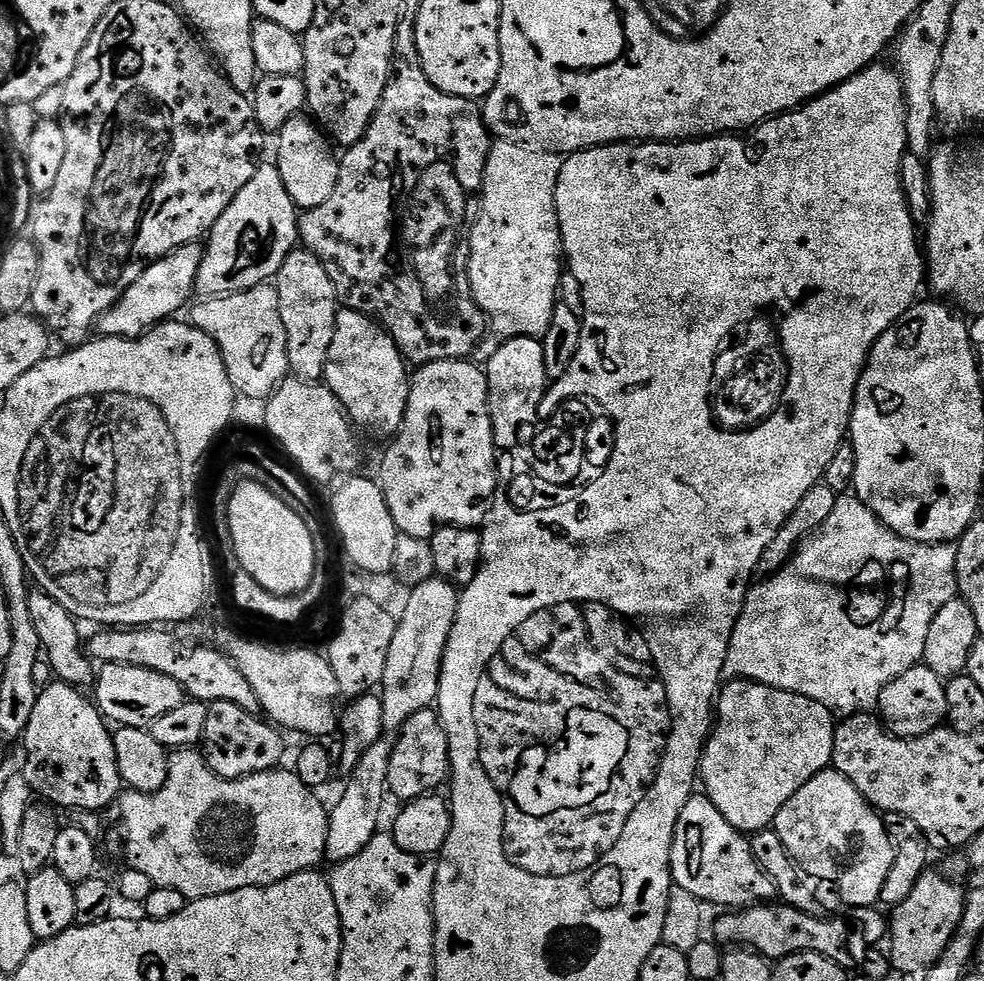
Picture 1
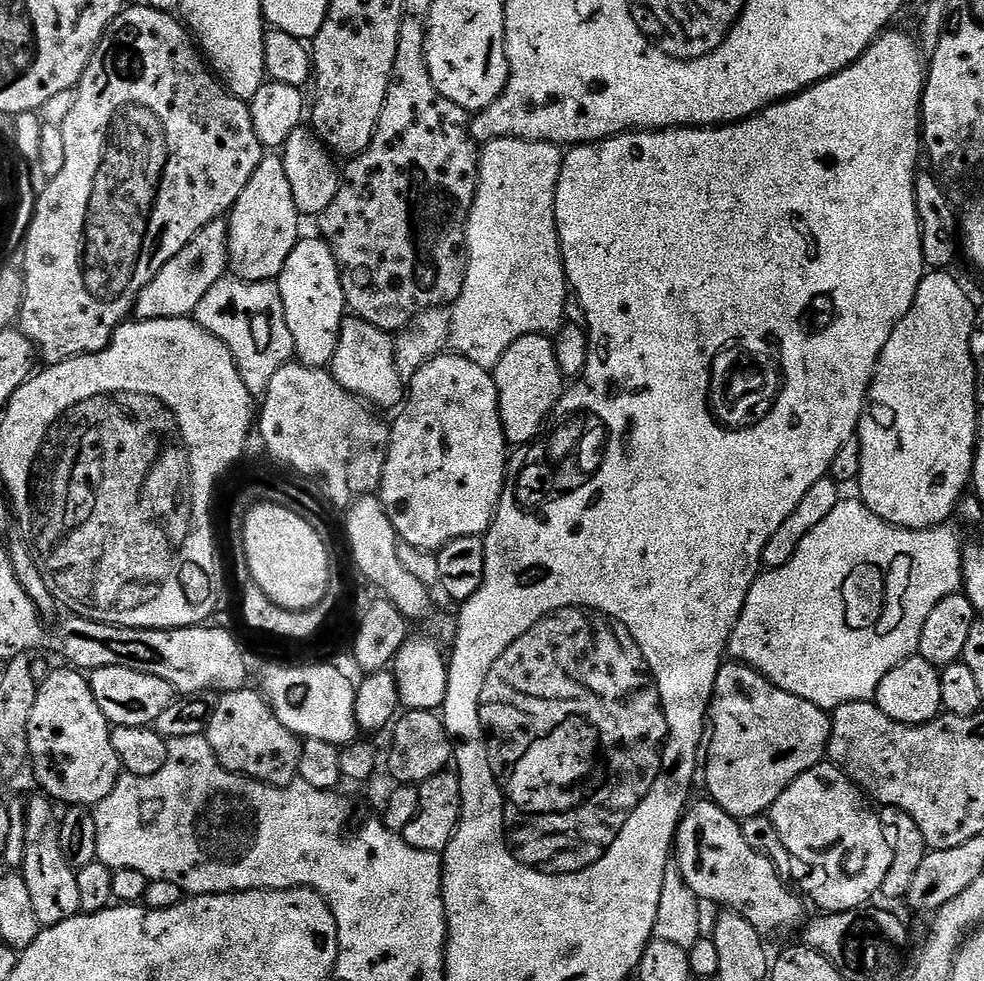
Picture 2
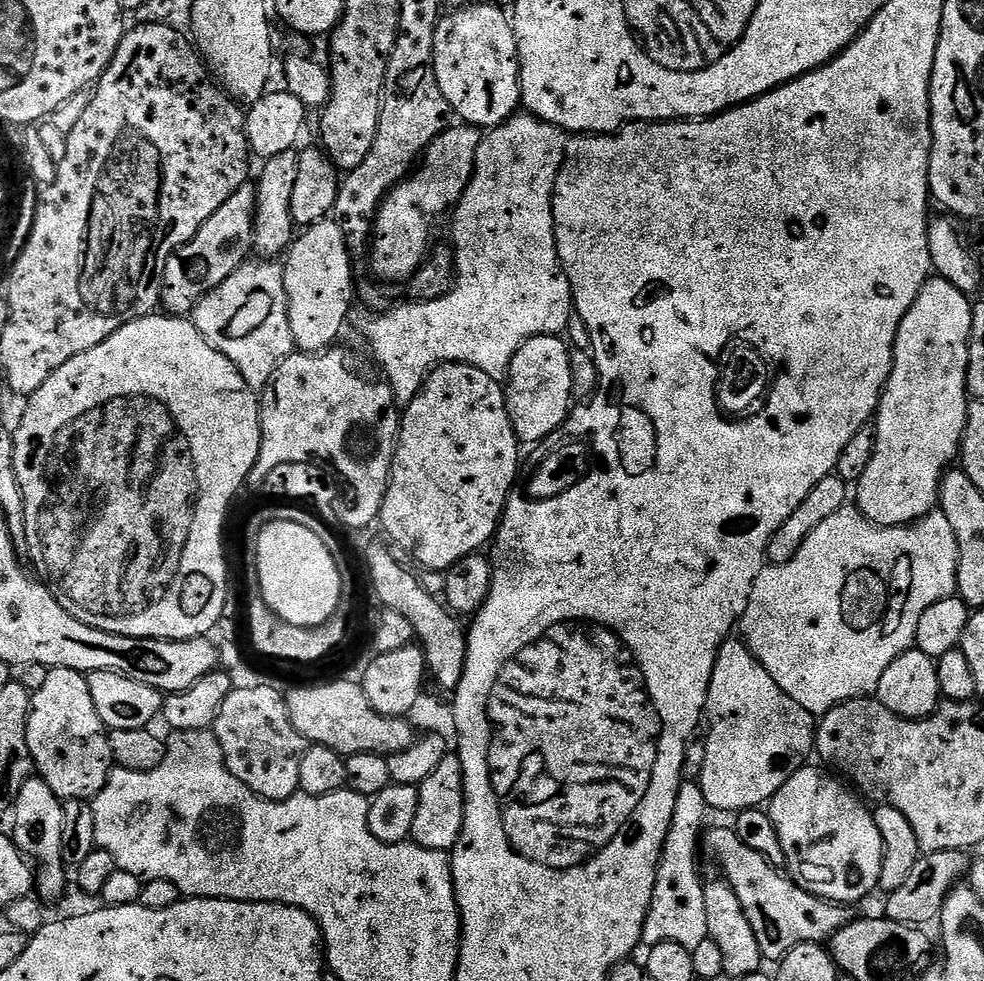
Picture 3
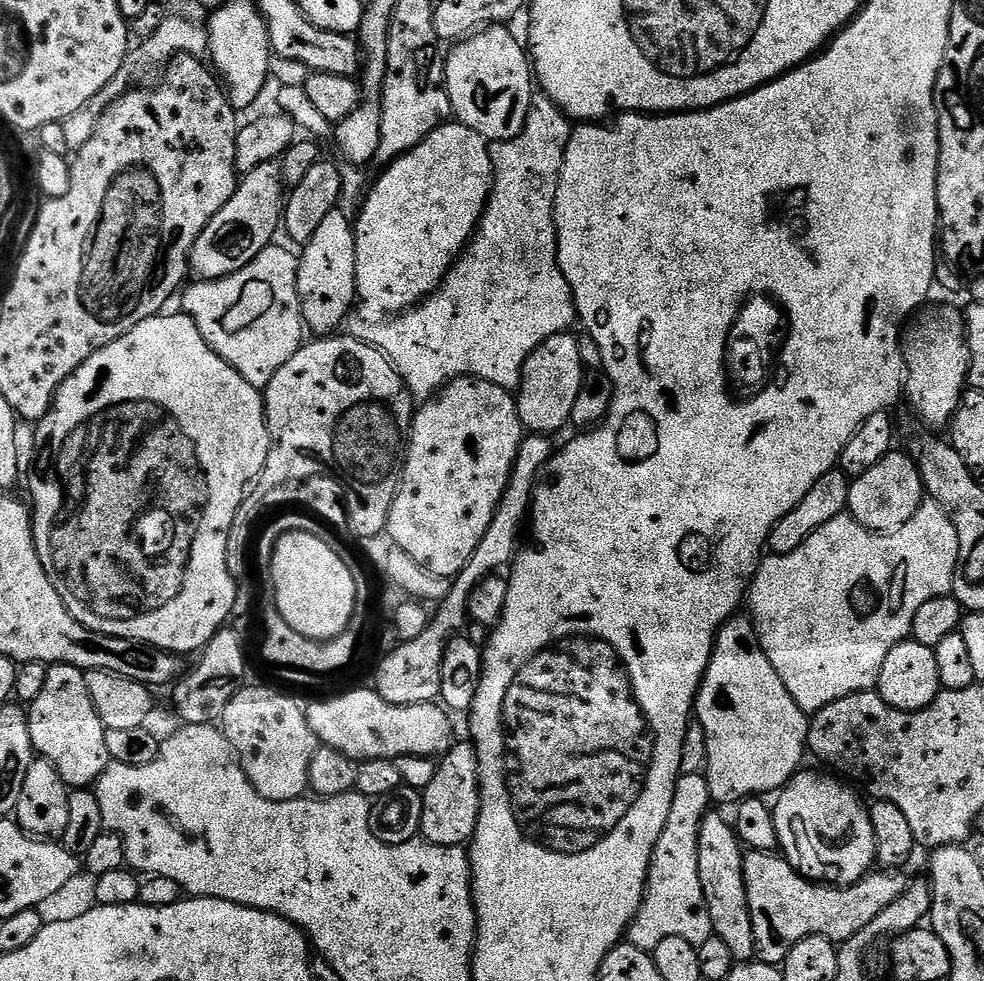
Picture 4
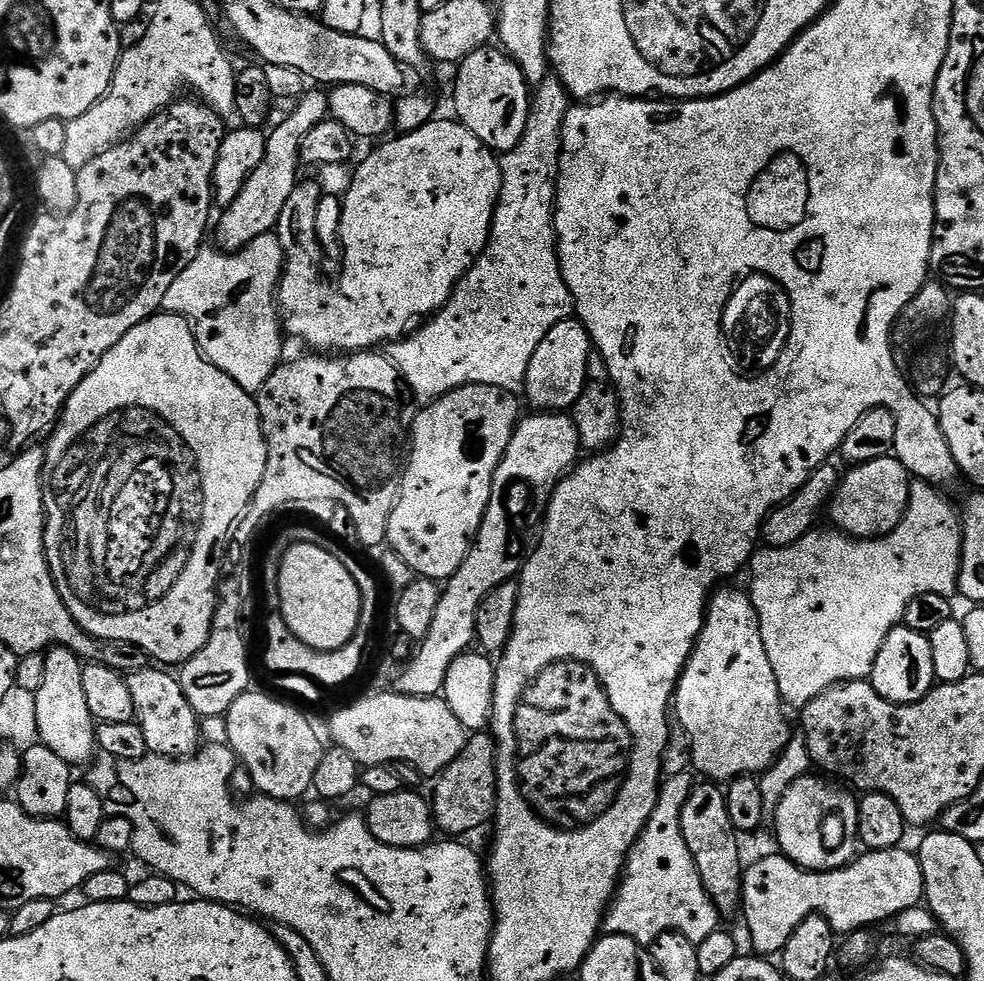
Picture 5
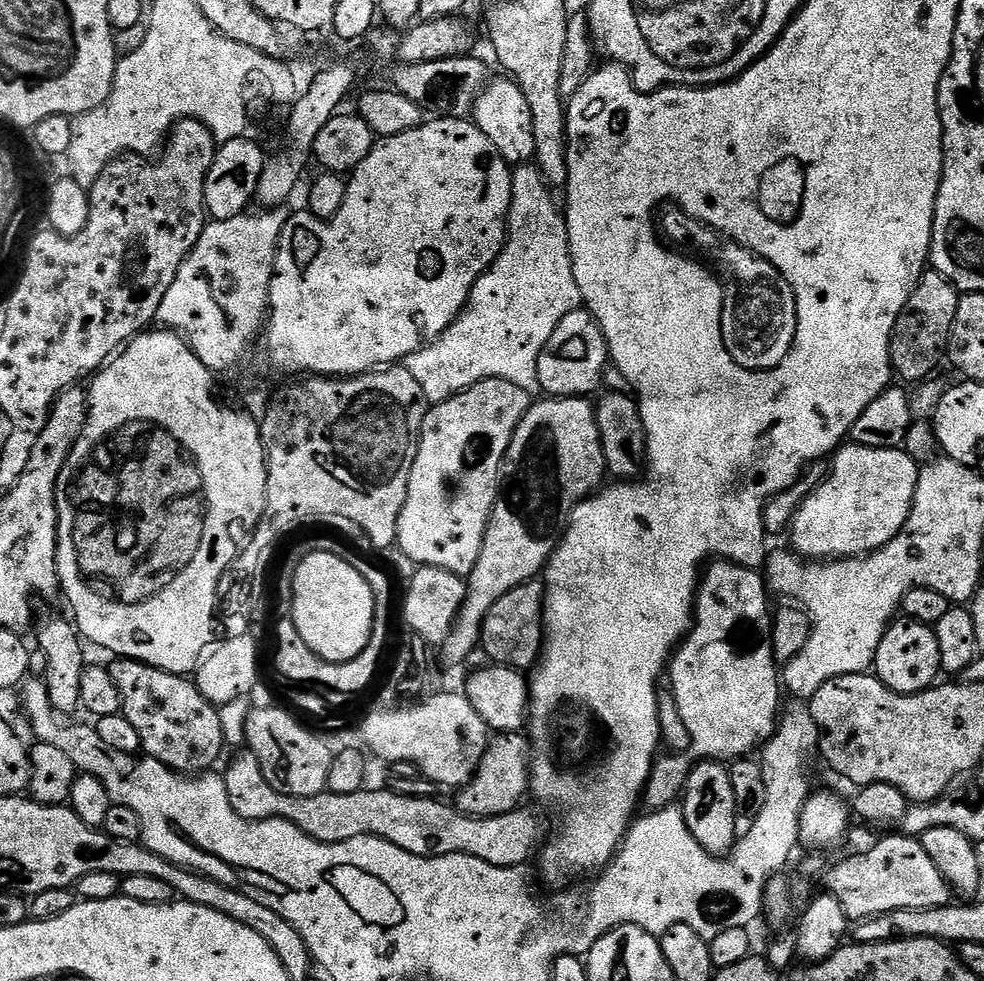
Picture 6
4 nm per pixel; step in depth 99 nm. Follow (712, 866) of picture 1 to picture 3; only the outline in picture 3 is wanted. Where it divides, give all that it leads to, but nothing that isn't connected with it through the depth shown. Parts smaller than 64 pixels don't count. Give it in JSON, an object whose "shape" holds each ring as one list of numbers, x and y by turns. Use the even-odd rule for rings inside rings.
{"shape":[[709,827,702,836,702,848,708,856,721,868,723,879,738,894,742,902,742,910,746,910,746,918,750,918,750,926,754,935,758,937,758,946,762,946,762,954,773,962,779,961,794,946,803,944,824,944,831,941,832,936,842,926,846,926,850,919,849,909,839,904,833,904,830,900,824,900,808,891,807,887,801,886,795,879,789,878,781,869,775,868,761,852,750,850,742,838,738,838,735,827,712,828]]}

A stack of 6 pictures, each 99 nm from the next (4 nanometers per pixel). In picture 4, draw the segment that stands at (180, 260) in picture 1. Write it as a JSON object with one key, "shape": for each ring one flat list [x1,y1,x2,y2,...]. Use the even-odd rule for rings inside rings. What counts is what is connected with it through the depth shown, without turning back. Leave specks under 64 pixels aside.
{"shape":[[279,163,263,164,243,173,234,194,214,218,198,234,188,255,187,267,200,280,221,280,223,276,242,270,263,248,273,243,272,235,281,227,286,201,286,185,280,175]]}

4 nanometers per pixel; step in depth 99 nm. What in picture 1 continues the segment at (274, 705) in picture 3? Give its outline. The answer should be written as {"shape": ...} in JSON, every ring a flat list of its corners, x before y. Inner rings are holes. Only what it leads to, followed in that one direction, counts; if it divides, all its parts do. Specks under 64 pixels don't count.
{"shape":[[213,700,208,704,206,714,202,741,204,760,214,774,227,780,241,780,244,776,271,772,284,756,284,740,280,735,282,732,277,725,257,713,242,710,242,706,234,706,234,702]]}

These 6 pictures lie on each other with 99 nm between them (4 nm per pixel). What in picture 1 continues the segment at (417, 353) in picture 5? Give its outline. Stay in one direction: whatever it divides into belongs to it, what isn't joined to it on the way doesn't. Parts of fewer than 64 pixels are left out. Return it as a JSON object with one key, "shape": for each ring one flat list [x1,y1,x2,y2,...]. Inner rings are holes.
{"shape":[[497,139,492,149,488,152,488,160,482,165,484,180,482,176,482,188,484,184,484,201,480,204,480,217,475,217,470,228,468,237,468,277,474,298,478,306,484,311,486,317,486,335,480,342,478,356,481,361,486,362,500,349,507,340,522,338,523,336,535,336,543,338,546,330,550,330,550,322,554,318,554,310,558,303,560,294,560,277,562,275,562,245,560,242,560,223,556,213,556,187,564,160,557,153,542,152,539,148,528,148,525,144,515,144,509,140]]}

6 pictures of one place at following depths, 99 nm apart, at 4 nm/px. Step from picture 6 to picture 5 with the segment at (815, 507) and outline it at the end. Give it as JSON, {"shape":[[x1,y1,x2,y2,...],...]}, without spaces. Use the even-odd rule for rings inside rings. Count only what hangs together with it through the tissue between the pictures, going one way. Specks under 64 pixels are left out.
{"shape":[[883,456,865,464,849,467,843,473,840,487,830,501,832,520,837,529,857,538,887,536,900,525,908,508,910,473,903,459]]}

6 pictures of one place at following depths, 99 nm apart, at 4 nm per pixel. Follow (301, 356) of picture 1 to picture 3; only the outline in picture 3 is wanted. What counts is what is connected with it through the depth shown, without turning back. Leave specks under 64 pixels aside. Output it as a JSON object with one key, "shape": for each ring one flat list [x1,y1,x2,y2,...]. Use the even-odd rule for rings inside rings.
{"shape":[[335,219,319,220,300,233,288,245,282,260,292,342,302,352,326,352,339,341,336,339,344,324,346,328,349,323,354,308,353,257]]}

